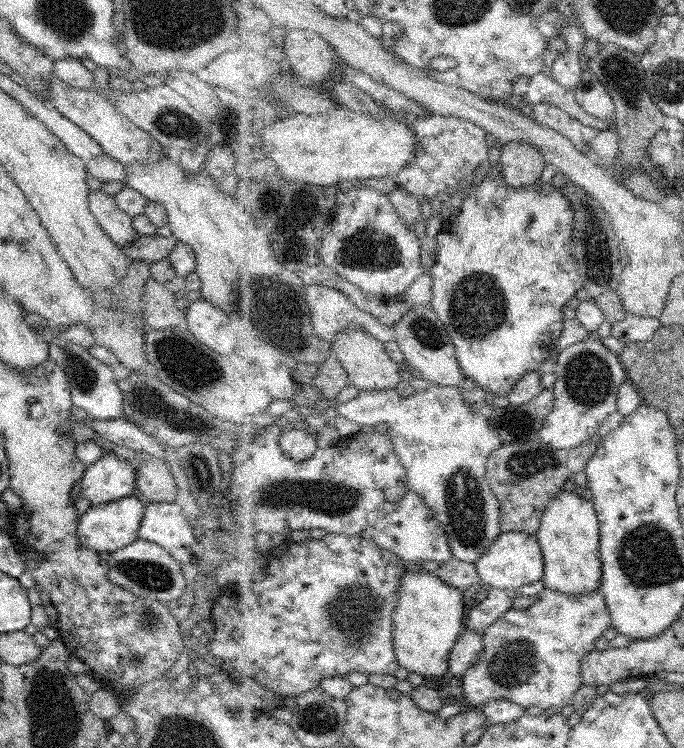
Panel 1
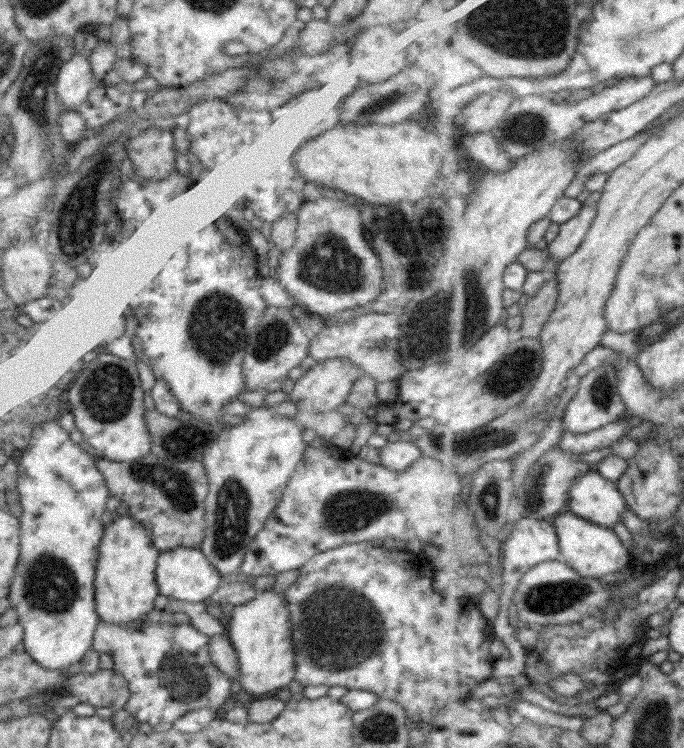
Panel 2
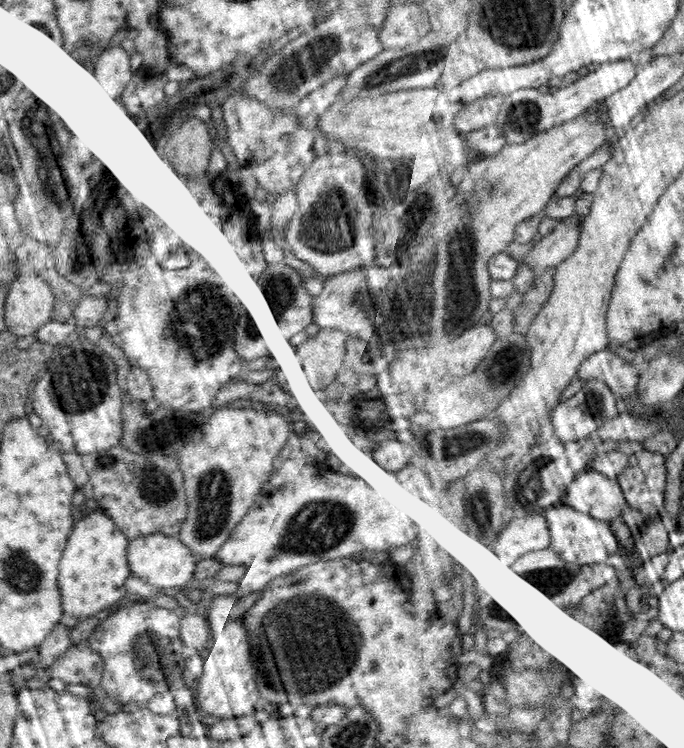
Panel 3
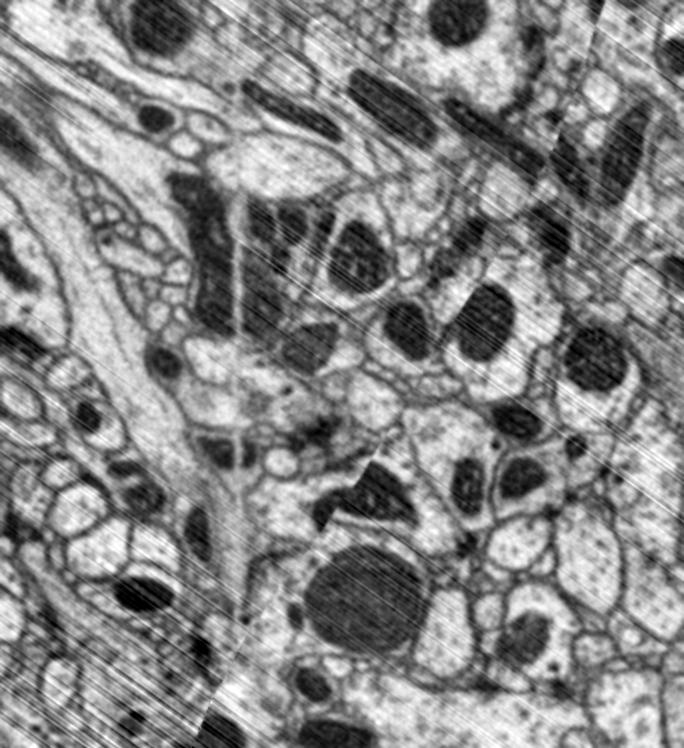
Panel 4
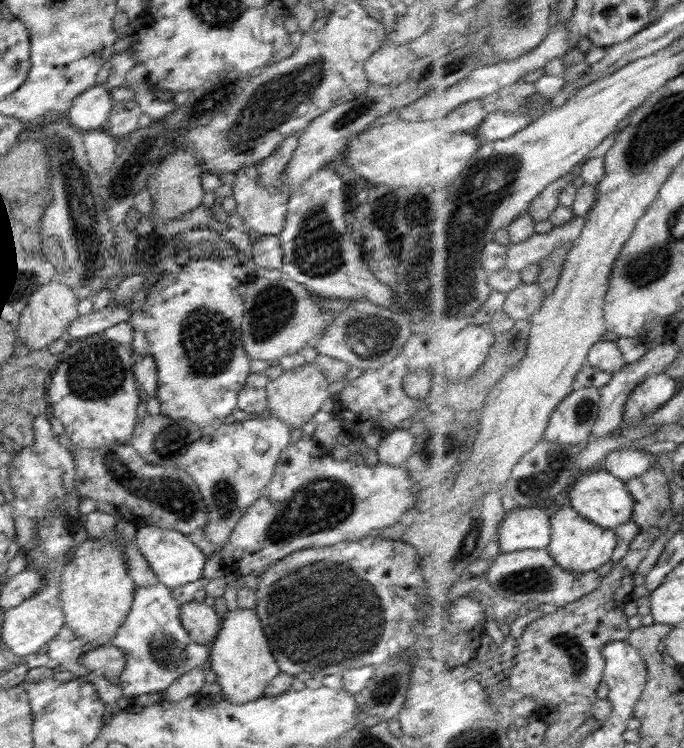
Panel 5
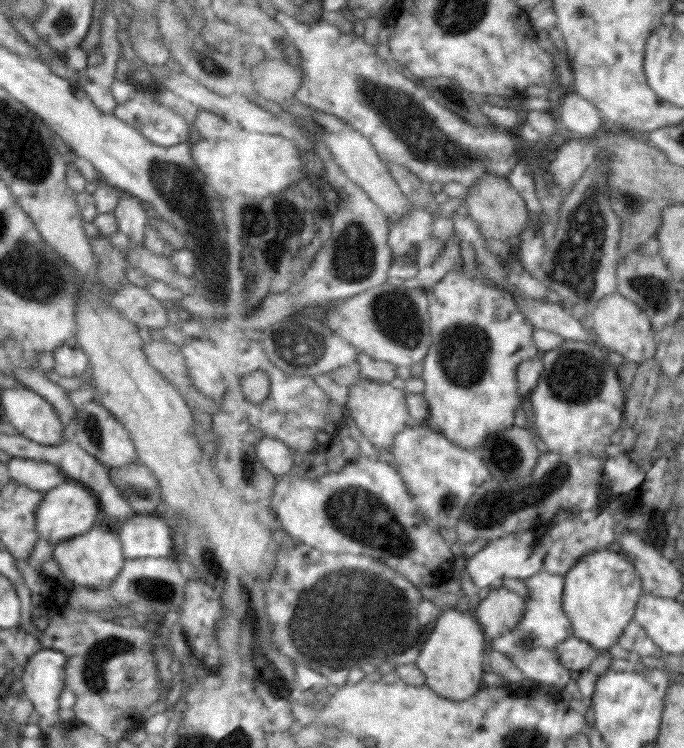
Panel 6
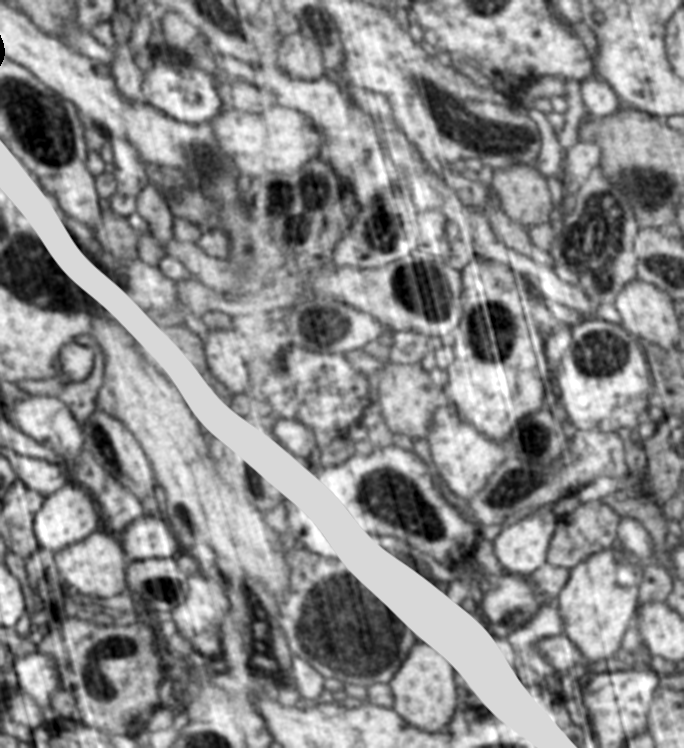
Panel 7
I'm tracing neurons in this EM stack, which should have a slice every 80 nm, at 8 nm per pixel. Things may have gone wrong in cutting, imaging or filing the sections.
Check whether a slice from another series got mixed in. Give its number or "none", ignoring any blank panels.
none

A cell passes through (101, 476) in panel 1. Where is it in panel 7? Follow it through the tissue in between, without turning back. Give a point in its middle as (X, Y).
(67, 516)

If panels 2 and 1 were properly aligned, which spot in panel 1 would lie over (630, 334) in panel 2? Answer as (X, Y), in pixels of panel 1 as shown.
(56, 331)

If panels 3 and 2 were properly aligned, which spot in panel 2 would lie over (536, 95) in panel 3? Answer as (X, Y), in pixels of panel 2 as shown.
(544, 103)

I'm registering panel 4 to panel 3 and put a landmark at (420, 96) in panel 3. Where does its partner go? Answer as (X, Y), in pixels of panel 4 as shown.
(276, 140)

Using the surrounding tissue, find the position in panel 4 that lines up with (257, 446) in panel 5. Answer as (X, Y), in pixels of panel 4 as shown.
(434, 431)

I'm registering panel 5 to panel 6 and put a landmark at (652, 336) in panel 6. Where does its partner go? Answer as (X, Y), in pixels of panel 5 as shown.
(20, 328)

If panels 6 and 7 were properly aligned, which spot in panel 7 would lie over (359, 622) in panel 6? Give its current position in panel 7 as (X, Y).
(356, 627)

